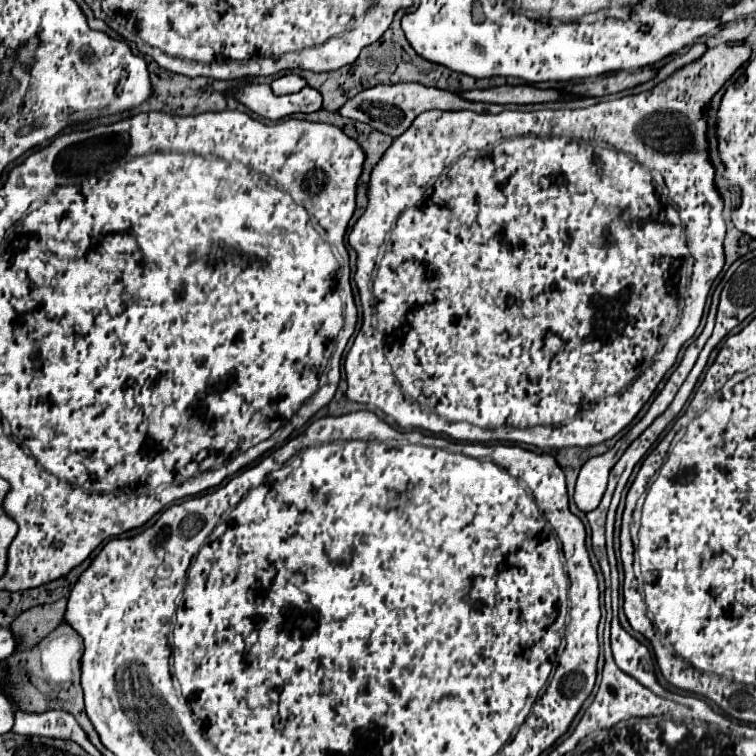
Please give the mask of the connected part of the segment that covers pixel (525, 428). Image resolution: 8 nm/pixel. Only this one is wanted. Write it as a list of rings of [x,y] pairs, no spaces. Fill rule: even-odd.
[[[747,43],[733,45],[733,47],[729,47],[729,45],[711,47],[699,61],[679,69],[667,81],[655,85],[651,91],[645,91],[645,93],[639,93],[639,95],[621,97],[621,99],[615,99],[615,101],[603,101],[603,103],[591,105],[587,109],[541,109],[530,112],[501,111],[497,115],[473,113],[473,111],[425,111],[425,113],[417,115],[413,125],[401,137],[397,137],[391,143],[391,147],[383,153],[379,163],[373,167],[369,183],[367,183],[367,201],[369,201],[367,209],[357,219],[357,223],[353,225],[353,229],[349,233],[349,245],[357,253],[355,283],[359,295],[361,295],[361,305],[363,305],[363,325],[361,325],[361,331],[357,333],[357,337],[353,341],[353,347],[345,355],[345,375],[347,375],[347,383],[349,383],[347,399],[355,401],[355,403],[377,408],[385,416],[391,417],[401,429],[427,429],[431,433],[445,433],[449,438],[457,439],[457,441],[473,443],[489,443],[490,441],[527,443],[527,445],[535,445],[539,449],[547,449],[547,447],[549,449],[589,447],[589,445],[599,445],[599,443],[611,439],[613,435],[617,435],[621,429],[625,429],[635,419],[635,415],[641,411],[641,407],[649,401],[649,397],[653,395],[653,391],[657,389],[657,385],[665,377],[665,373],[675,365],[675,359],[677,359],[683,343],[687,339],[691,339],[693,333],[697,331],[703,316],[703,307],[705,307],[713,281],[715,281],[715,277],[721,273],[721,269],[725,265],[725,255],[723,255],[725,221],[723,221],[723,215],[721,215],[723,213],[723,197],[721,197],[721,193],[719,193],[719,189],[715,185],[715,165],[709,159],[707,117],[705,117],[703,111],[705,111],[705,107],[709,107],[713,95],[725,85],[725,81],[739,67],[743,67],[743,63],[749,61],[749,57],[751,57],[751,49],[749,49]],[[651,171],[659,171],[663,175],[663,183],[665,183],[665,191],[663,193],[657,193]],[[387,231],[389,231],[387,243],[385,243],[383,255],[381,255],[381,259],[377,263],[377,251],[379,251],[379,245],[383,243],[383,237],[385,237]]]

